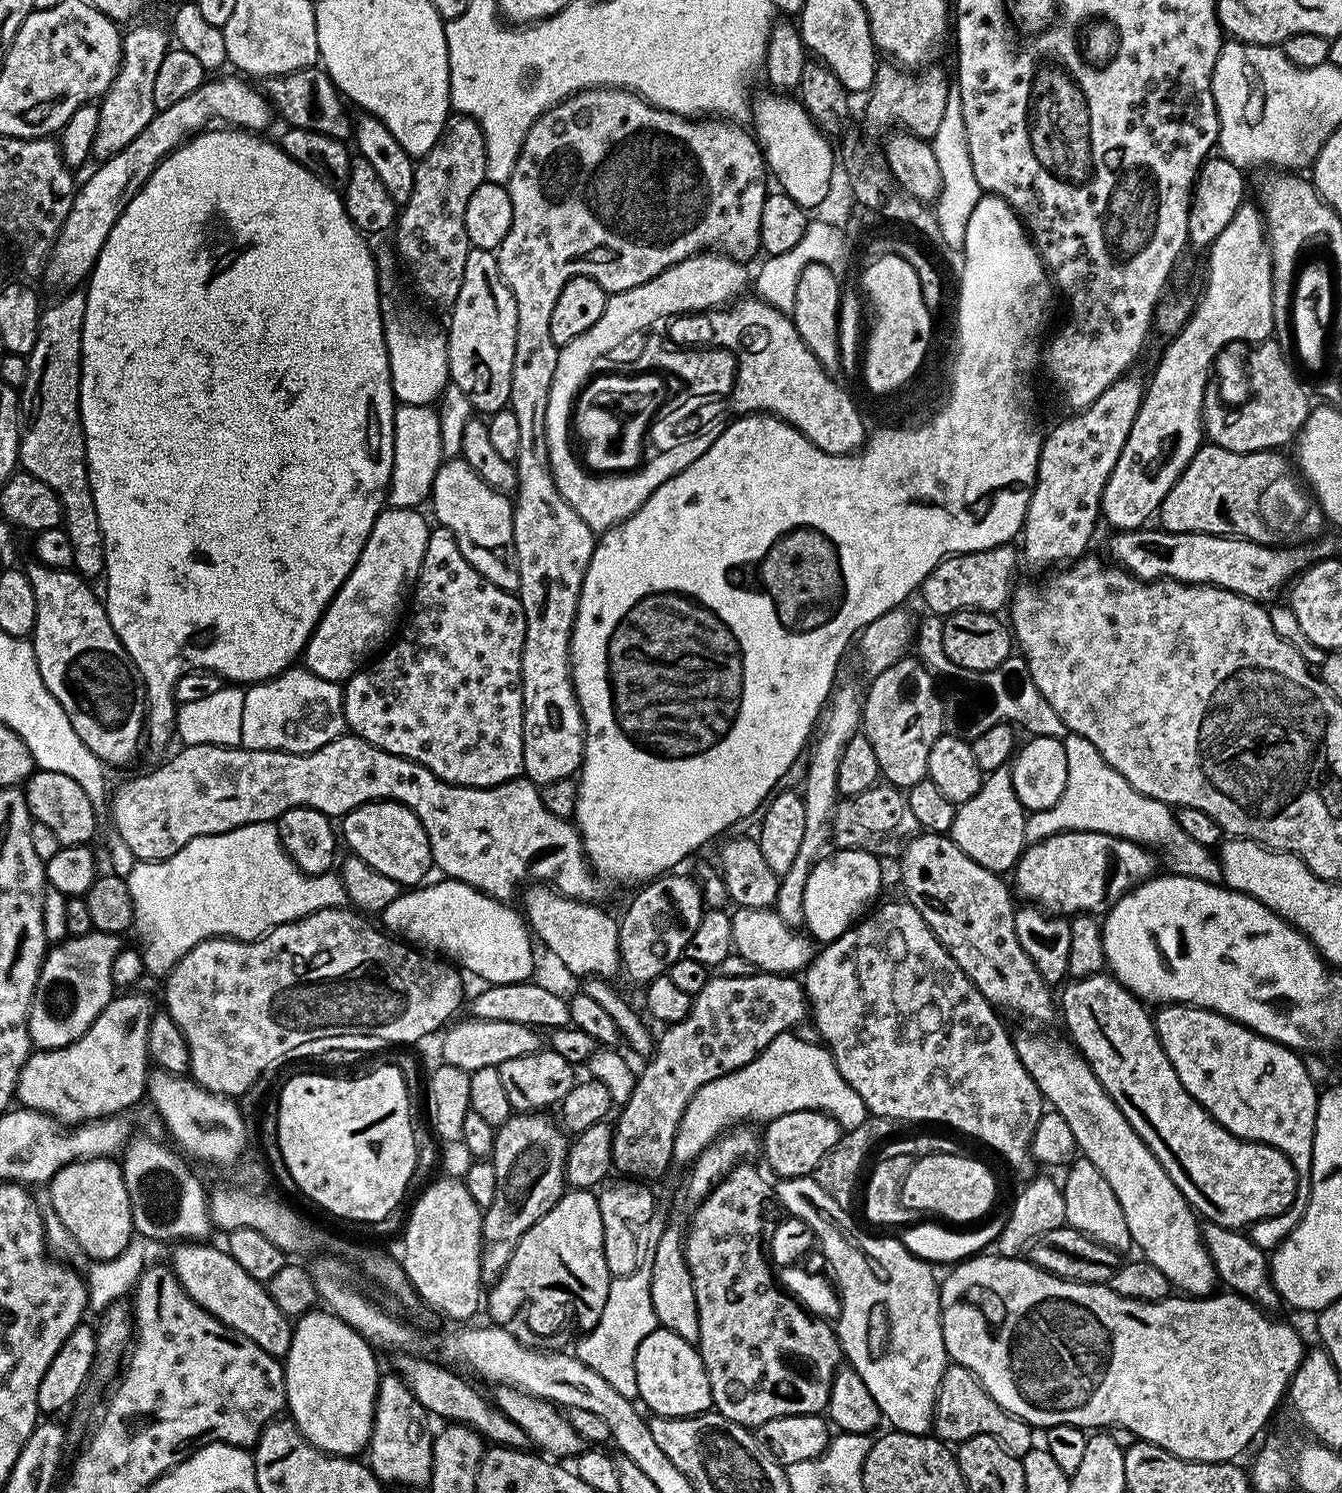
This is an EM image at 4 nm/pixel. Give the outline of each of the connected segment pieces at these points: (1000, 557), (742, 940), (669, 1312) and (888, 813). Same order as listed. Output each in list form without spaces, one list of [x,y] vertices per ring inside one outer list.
[[[999,544],[997,548],[990,550],[958,552],[945,556],[941,564],[934,566],[922,585],[927,611],[941,618],[967,608],[975,608],[977,612],[999,613],[999,608],[1009,603],[1014,581],[1017,579],[1018,552],[1014,549],[1012,544]]]
[[[737,907],[731,917],[733,949],[738,956],[740,954],[744,961],[752,965],[750,967],[753,969],[772,975],[796,974],[803,971],[812,960],[813,941],[806,936],[803,939],[801,933],[788,928],[773,909]]]
[[[669,1223],[662,1238],[658,1241],[658,1248],[654,1255],[654,1266],[650,1279],[650,1299],[657,1315],[659,1327],[678,1334],[678,1338],[686,1338],[686,1342],[696,1344],[700,1339],[700,1323],[698,1322],[698,1298],[694,1294],[694,1282],[690,1274],[690,1266],[684,1257],[684,1234],[686,1228],[683,1223]]]
[[[878,782],[862,794],[841,799],[832,815],[831,843],[837,849],[857,848],[877,858],[899,857],[904,845],[921,831],[918,818],[910,811],[910,802],[901,789],[887,782]]]

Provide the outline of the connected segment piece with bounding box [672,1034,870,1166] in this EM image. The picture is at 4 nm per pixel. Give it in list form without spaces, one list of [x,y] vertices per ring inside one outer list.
[[[785,1034],[774,1038],[774,1042],[770,1042],[770,1046],[766,1046],[766,1050],[759,1052],[749,1064],[734,1070],[729,1076],[714,1078],[714,1082],[706,1082],[706,1086],[696,1091],[694,1098],[690,1098],[678,1130],[675,1132],[672,1151],[672,1161],[675,1165],[689,1165],[707,1144],[724,1135],[726,1130],[743,1125],[745,1122],[752,1122],[748,1120],[767,1122],[782,1114],[790,1114],[794,1110],[824,1112],[827,1116],[834,1117],[844,1130],[862,1126],[862,1122],[870,1115],[866,1102],[862,1102],[858,1090],[854,1090],[854,1086],[850,1086],[850,1082],[846,1082],[846,1078],[838,1074],[838,1066],[831,1052],[823,1043],[811,1044],[800,1036],[792,1035],[796,1034]]]

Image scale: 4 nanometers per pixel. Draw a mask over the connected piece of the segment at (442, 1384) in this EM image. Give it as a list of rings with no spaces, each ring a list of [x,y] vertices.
[[[420,1354],[397,1355],[400,1357],[396,1360],[397,1369],[395,1368],[395,1371],[399,1373],[408,1389],[412,1391],[414,1398],[418,1398],[418,1402],[422,1402],[422,1406],[428,1413],[433,1417],[441,1416],[441,1421],[444,1422],[466,1424],[473,1428],[479,1436],[484,1437],[485,1441],[491,1442],[493,1445],[521,1450],[529,1447],[530,1441],[522,1430],[522,1426],[518,1426],[518,1422],[506,1418],[506,1414],[498,1411],[490,1403],[487,1395],[483,1396],[478,1389],[471,1388],[460,1377],[463,1375],[459,1371],[453,1370],[435,1359],[433,1359],[434,1361],[423,1360],[422,1357],[416,1355]]]

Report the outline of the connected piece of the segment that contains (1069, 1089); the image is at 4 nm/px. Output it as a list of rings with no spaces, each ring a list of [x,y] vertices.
[[[1036,1032],[1015,1033],[1014,1043],[1018,1058],[1022,1066],[1026,1066],[1030,1078],[1034,1078],[1040,1095],[1054,1111],[1062,1114],[1062,1118],[1066,1118],[1066,1123],[1070,1125],[1070,1130],[1074,1133],[1079,1155],[1085,1160],[1094,1162],[1094,1166],[1098,1166],[1098,1171],[1102,1173],[1102,1178],[1110,1182],[1110,1190],[1114,1190],[1122,1206],[1122,1214],[1126,1214],[1126,1226],[1130,1226],[1133,1245],[1137,1249],[1140,1247],[1139,1255],[1149,1260],[1154,1266],[1158,1266],[1158,1270],[1166,1274],[1169,1285],[1173,1289],[1192,1298],[1213,1295],[1215,1288],[1212,1287],[1217,1287],[1218,1281],[1212,1259],[1204,1245],[1204,1233],[1197,1213],[1182,1194],[1182,1190],[1174,1186],[1170,1174],[1162,1170],[1158,1158],[1154,1158],[1154,1154],[1144,1145],[1142,1138],[1138,1138],[1130,1122],[1126,1122],[1122,1110],[1118,1110],[1110,1094],[1106,1094],[1106,1090],[1098,1082],[1087,1060],[1071,1043],[1063,1044],[1060,1040],[1039,1036]]]

